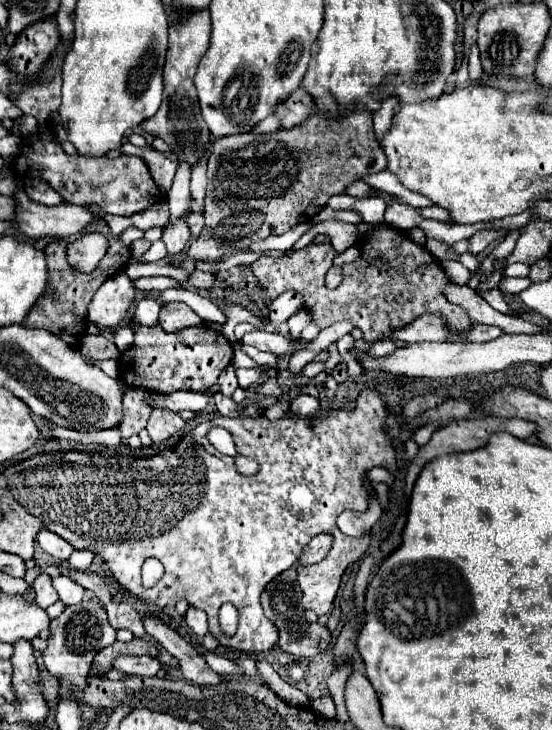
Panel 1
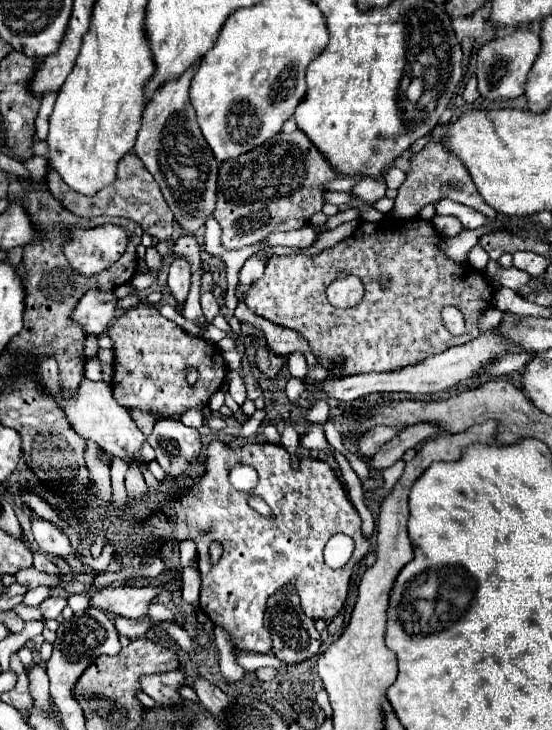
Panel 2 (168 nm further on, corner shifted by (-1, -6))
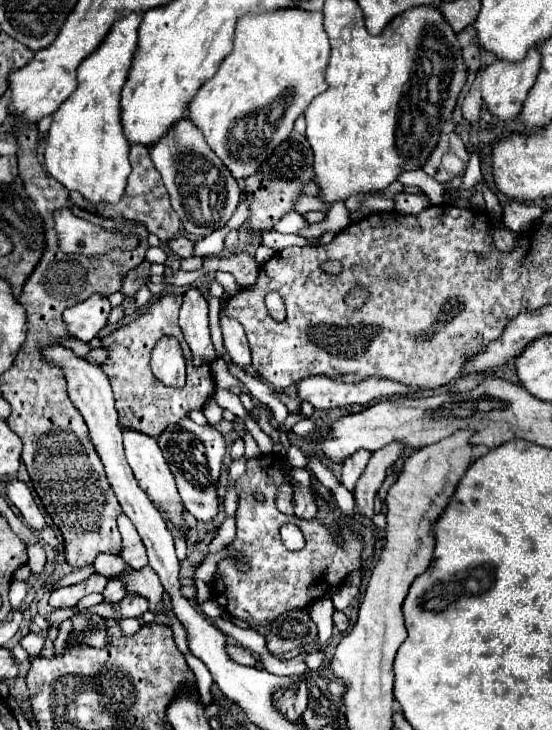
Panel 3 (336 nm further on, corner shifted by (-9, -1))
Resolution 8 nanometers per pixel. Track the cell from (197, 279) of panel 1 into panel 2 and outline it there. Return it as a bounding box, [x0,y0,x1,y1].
[200,291,220,321]

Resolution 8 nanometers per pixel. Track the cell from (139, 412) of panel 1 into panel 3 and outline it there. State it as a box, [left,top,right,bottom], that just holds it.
[118,512,148,570]

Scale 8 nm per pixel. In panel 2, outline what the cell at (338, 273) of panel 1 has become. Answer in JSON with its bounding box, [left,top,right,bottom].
[326,277,364,309]

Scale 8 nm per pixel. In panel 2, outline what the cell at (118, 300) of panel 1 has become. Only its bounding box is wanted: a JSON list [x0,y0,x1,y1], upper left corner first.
[70,291,116,335]

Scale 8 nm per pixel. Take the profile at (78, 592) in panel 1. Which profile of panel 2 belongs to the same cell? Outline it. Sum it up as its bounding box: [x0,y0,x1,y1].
[22,587,52,607]

